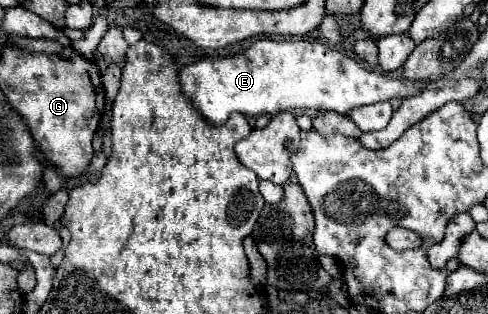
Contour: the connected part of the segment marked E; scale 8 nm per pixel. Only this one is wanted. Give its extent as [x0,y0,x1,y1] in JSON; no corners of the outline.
[180,39,434,125]

